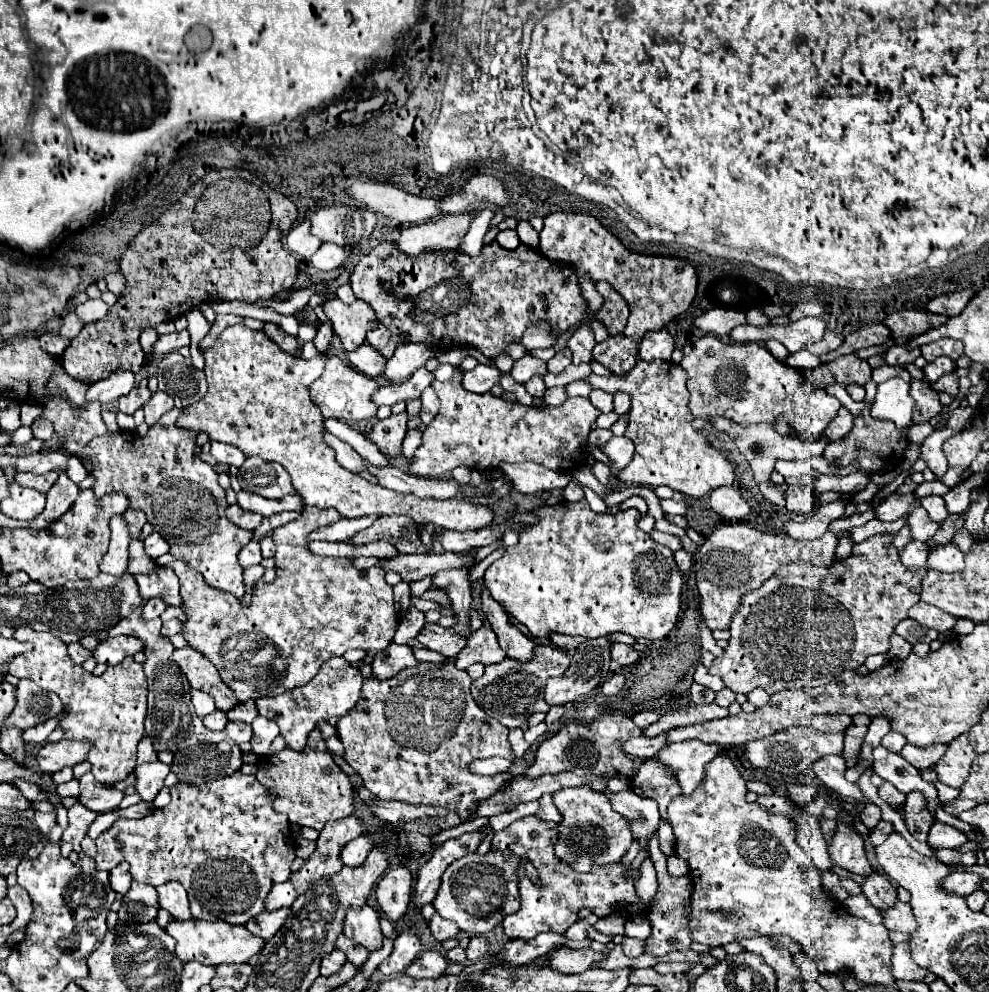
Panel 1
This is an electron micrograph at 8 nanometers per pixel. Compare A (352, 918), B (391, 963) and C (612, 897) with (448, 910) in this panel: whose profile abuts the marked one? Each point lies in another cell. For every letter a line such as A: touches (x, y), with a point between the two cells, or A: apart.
A: apart
B: apart
C: touches (519, 895)

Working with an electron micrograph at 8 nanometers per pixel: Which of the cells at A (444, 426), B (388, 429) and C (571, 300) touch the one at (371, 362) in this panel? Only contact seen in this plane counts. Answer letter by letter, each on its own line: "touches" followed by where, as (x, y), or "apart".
A: apart
B: apart
C: touches (376, 349)

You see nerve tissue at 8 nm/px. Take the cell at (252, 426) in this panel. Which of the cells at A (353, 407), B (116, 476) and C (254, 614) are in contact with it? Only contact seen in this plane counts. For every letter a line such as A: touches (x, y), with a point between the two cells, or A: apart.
A: touches (309, 391)
B: touches (181, 427)
C: touches (326, 508)

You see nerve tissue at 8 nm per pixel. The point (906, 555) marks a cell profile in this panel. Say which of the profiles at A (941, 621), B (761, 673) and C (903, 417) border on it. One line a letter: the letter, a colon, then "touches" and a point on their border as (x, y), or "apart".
A: apart
B: touches (905, 564)
C: apart

